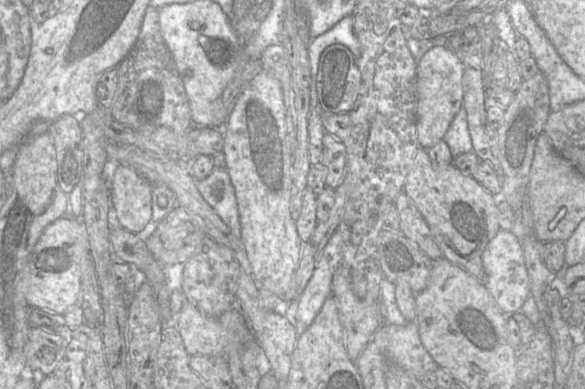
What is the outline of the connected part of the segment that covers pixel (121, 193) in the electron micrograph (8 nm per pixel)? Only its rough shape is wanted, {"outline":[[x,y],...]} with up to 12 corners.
{"outline":[[118,165],[110,206],[120,227],[139,233],[152,220],[152,185]]}

